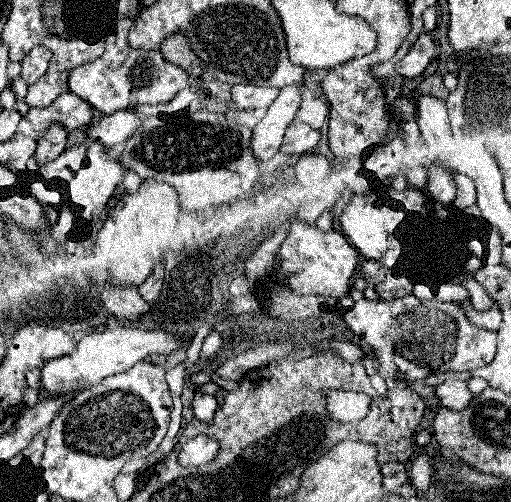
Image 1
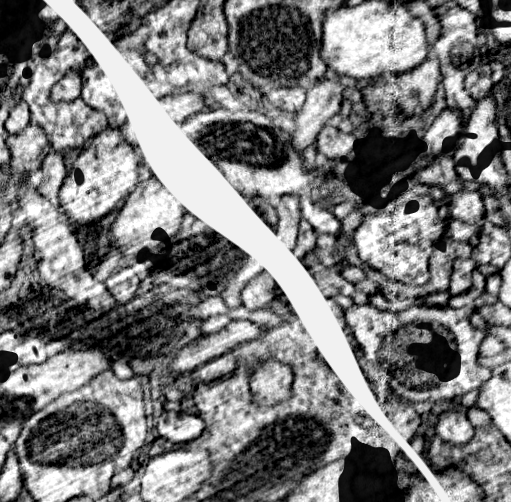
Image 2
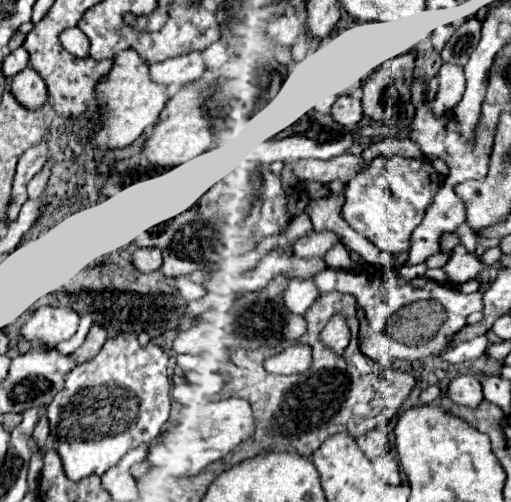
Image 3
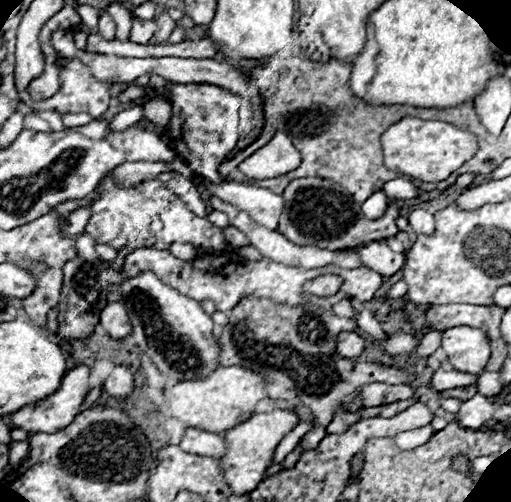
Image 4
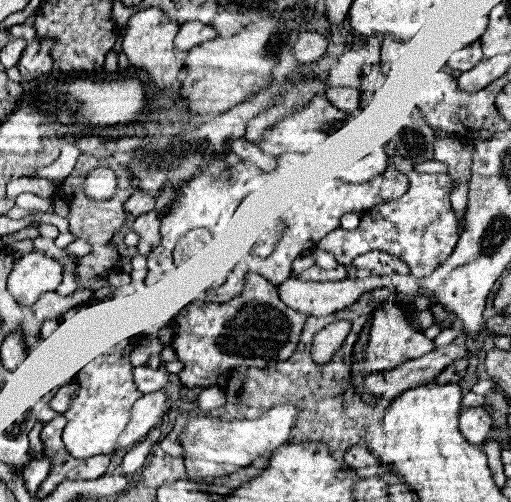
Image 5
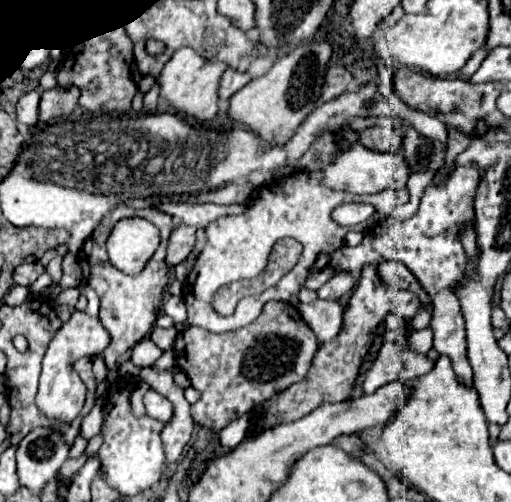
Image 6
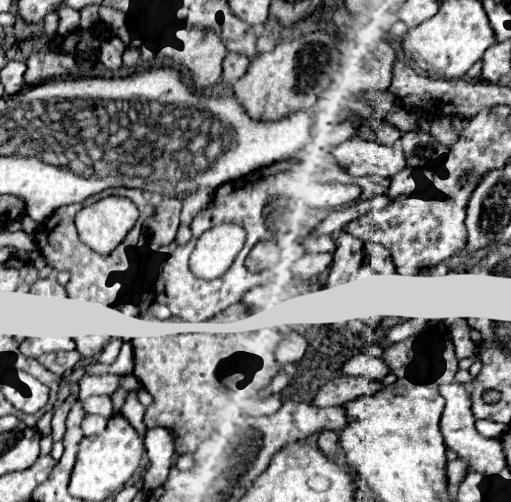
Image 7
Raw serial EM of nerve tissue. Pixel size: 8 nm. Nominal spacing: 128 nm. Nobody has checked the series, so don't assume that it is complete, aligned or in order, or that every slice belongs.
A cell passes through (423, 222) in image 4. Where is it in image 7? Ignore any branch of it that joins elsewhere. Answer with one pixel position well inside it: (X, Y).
(102, 406)

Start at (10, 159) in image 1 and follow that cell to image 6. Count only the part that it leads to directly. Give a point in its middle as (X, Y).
(56, 105)

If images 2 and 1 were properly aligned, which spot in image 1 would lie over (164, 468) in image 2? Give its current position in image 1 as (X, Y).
(197, 450)

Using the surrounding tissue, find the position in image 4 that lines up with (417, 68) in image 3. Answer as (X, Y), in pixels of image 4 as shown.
(42, 313)

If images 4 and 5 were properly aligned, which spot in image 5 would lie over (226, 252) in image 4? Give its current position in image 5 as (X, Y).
(308, 241)

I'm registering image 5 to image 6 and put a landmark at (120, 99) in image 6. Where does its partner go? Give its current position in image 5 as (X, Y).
(98, 43)

